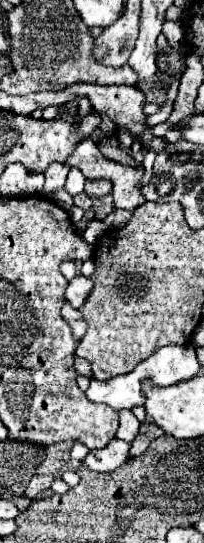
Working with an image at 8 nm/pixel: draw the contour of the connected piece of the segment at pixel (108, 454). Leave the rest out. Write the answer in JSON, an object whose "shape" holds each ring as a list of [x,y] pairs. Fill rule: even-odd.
{"shape":[[[116,439],[102,449],[90,451],[82,463],[86,463],[94,471],[114,471],[122,467],[128,459],[130,459],[130,443]]]}

